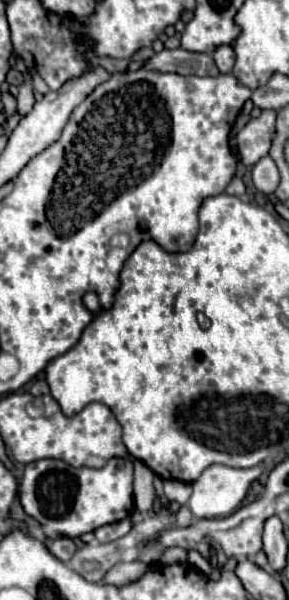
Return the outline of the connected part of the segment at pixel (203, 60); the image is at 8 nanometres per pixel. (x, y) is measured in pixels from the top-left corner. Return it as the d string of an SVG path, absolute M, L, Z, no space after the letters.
M183 48L175 50L161 50L153 54L149 60L145 60L145 70L157 70L157 72L177 72L181 76L217 76L219 70L209 54L197 54L187 52Z

